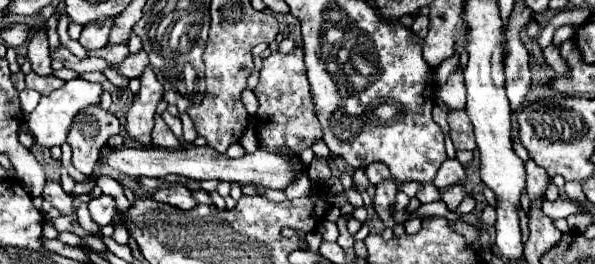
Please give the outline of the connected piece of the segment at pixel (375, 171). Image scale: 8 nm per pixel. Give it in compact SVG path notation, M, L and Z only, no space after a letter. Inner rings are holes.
M370 164L370 168L366 168L364 172L366 172L366 176L368 176L368 180L372 184L378 184L382 180L394 180L390 176L390 172L388 172L388 167L384 166L384 164Z

